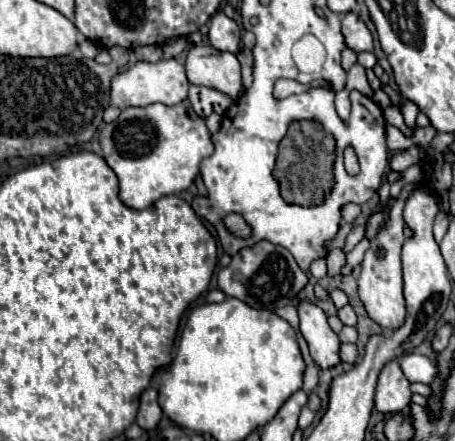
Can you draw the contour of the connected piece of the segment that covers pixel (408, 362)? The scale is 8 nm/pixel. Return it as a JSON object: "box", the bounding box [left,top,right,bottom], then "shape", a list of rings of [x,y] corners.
{"box":[399,353,437,383],"shape":[[[407,353],[399,359],[399,365],[405,373],[405,377],[413,383],[413,381],[419,381],[419,383],[431,383],[437,375],[437,367],[435,363],[425,357],[425,355],[417,355],[417,353]]]}

